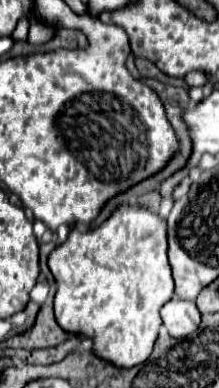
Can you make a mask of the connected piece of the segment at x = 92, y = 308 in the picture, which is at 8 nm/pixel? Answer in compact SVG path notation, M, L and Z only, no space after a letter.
M119 204L115 212L95 230L69 232L67 240L49 254L49 270L57 280L55 318L63 330L87 334L93 340L93 350L103 360L131 368L145 362L153 350L161 316L161 306L173 298L173 278L167 262L167 232L165 222L145 206Z

